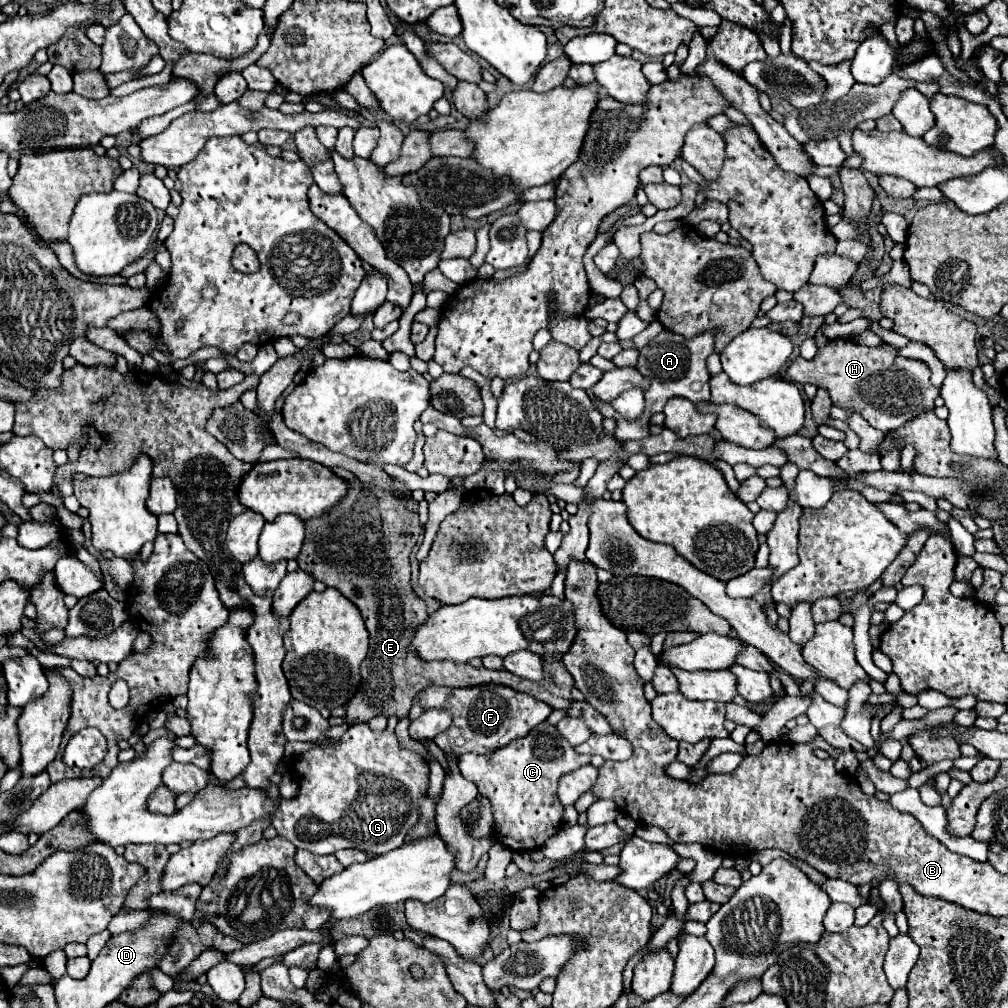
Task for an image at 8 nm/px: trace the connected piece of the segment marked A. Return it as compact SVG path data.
M662 330L652 342L648 342L648 346L644 346L640 350L640 358L638 358L636 366L640 368L640 372L644 376L650 378L650 388L644 392L646 406L644 406L644 412L636 420L626 420L624 416L618 416L618 412L614 412L612 408L608 408L608 406L604 408L604 416L610 416L616 420L616 430L614 430L616 440L626 442L626 440L646 438L648 426L650 426L650 416L656 412L662 412L668 398L682 396L694 404L708 402L708 398L710 398L710 388L708 388L710 374L706 370L706 358L714 352L712 342L714 342L712 332L694 336L692 340L684 340L684 336L680 336L680 334L672 334L672 332Z

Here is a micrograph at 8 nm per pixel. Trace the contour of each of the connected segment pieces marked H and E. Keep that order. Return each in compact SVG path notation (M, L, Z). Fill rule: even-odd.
M834 338L818 350L812 360L798 356L786 370L786 378L794 384L814 384L828 390L830 400L838 408L858 412L870 426L890 432L906 422L934 410L940 388L930 382L930 368L920 360L898 354L898 348L882 342L876 348L858 344L854 338Z
M348 482L348 492L338 504L334 504L322 516L306 520L306 538L304 538L302 550L296 558L298 566L304 568L306 572L310 572L316 580L322 580L326 586L342 592L350 602L354 602L366 622L368 632L370 632L370 650L368 650L368 656L360 668L362 684L360 684L360 690L356 692L356 696L352 698L352 702L346 706L346 710L348 710L346 720L350 720L352 724L368 722L376 714L386 714L386 716L396 714L398 718L402 718L410 712L412 700L420 690L424 690L428 686L438 686L438 684L462 688L462 686L476 686L476 684L484 684L484 682L496 682L496 684L504 684L514 690L532 694L534 698L550 704L552 708L570 708L574 702L574 698L572 698L574 678L566 670L562 660L558 660L558 662L542 660L542 668L544 668L546 676L540 682L532 682L532 680L520 678L508 670L474 668L470 664L454 664L454 662L424 662L416 654L416 650L412 646L412 638L414 638L418 626L422 626L428 620L428 614L426 614L426 604L410 588L410 558L408 556L410 556L412 546L416 544L416 538L420 536L420 532L422 532L422 526L418 520L418 504L412 498L408 502L402 502L400 498L396 498L394 494L386 494L386 490L382 490L378 486L352 484L352 482ZM554 672L557 672L557 684L550 682L550 678L554 678L552 676Z

